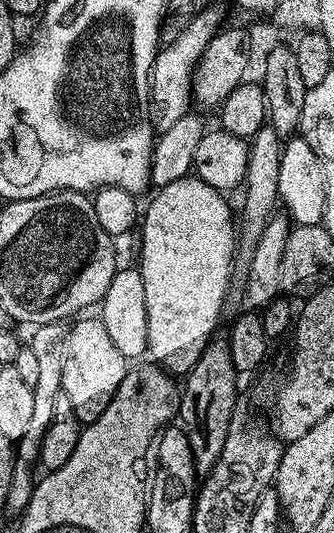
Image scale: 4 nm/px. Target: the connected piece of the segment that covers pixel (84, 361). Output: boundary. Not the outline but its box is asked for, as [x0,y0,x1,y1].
[61,319,127,425]

